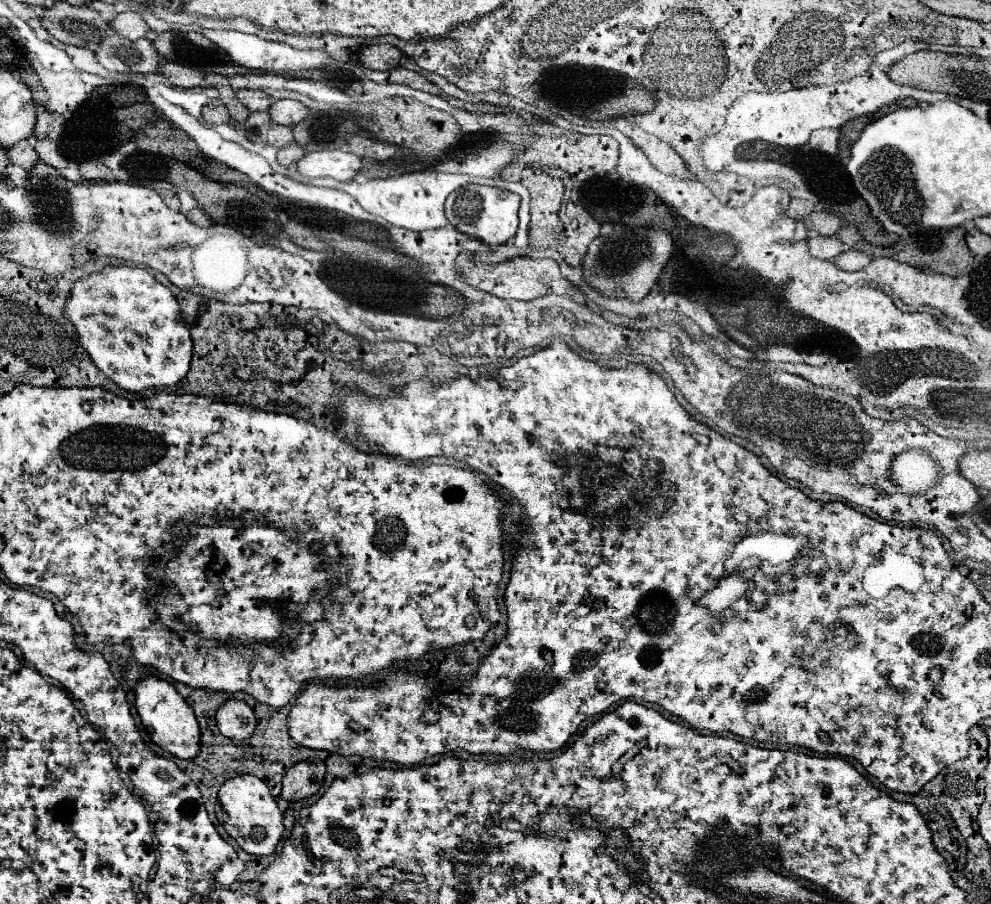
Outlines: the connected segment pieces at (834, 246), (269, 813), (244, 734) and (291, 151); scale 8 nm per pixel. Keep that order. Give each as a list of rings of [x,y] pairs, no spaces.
[[[812,236],[808,238],[810,254],[822,260],[834,260],[838,254],[846,250],[846,244],[840,242],[836,236]]]
[[[244,774],[244,776],[234,776],[226,780],[218,792],[218,802],[228,814],[228,820],[224,822],[226,832],[238,842],[242,850],[254,856],[268,856],[274,852],[284,832],[282,814],[278,810],[276,798],[272,798],[268,786],[260,778]]]
[[[234,698],[226,700],[218,708],[216,722],[218,722],[218,730],[234,742],[250,738],[254,734],[254,726],[256,726],[252,708],[246,702],[234,700]]]
[[[292,142],[290,146],[278,150],[278,162],[280,162],[282,166],[288,166],[288,164],[300,160],[300,156],[304,156],[304,154],[306,154],[306,152],[304,152],[296,142]]]

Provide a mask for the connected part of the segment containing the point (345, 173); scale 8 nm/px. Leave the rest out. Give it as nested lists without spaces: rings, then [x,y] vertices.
[[[320,150],[306,154],[296,168],[306,178],[330,176],[334,180],[354,180],[362,168],[362,158],[348,150]]]

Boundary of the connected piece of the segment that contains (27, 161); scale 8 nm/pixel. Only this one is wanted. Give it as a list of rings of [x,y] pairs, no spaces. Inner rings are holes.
[[[24,140],[24,142],[20,142],[8,150],[8,160],[14,166],[20,166],[24,170],[32,170],[40,162],[40,156],[34,150],[34,146],[28,140]]]

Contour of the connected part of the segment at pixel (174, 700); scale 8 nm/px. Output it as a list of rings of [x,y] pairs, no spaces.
[[[146,676],[136,684],[134,694],[136,694],[138,716],[144,724],[144,728],[148,730],[152,742],[158,744],[160,748],[168,750],[176,758],[186,758],[186,760],[194,758],[200,748],[198,720],[192,712],[192,708],[186,704],[186,700],[176,692],[176,688],[158,676]]]

